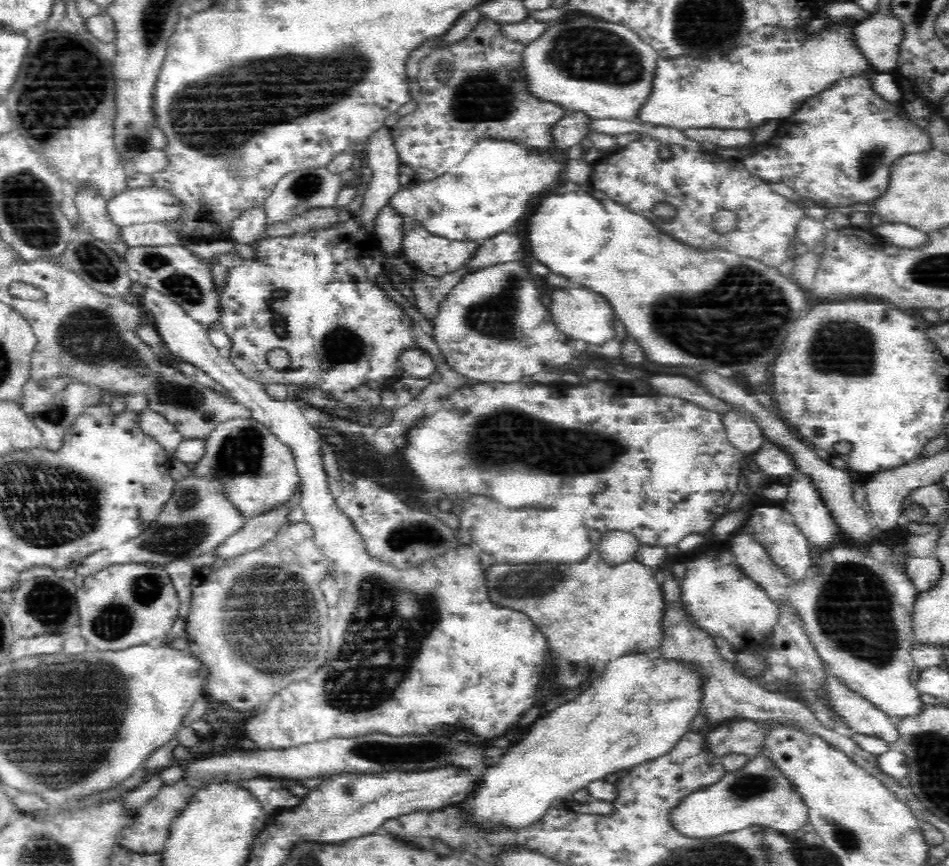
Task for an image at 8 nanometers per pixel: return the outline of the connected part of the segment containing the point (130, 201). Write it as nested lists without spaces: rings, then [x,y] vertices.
[[[160,185],[124,190],[112,202],[108,213],[114,222],[123,226],[134,224],[172,224],[186,212],[184,201],[174,191]]]

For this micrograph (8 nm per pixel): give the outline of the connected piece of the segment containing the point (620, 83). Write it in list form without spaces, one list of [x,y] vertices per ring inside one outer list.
[[[589,16],[571,17],[562,21],[554,21],[553,28],[540,40],[534,40],[534,42],[528,43],[526,50],[523,53],[524,69],[528,71],[528,77],[530,77],[530,91],[536,95],[536,97],[542,97],[542,99],[556,101],[565,108],[582,109],[588,113],[593,119],[606,119],[615,118],[616,120],[625,120],[626,122],[639,122],[639,114],[642,104],[646,102],[646,99],[651,93],[653,83],[653,72],[656,68],[656,63],[659,57],[642,39],[634,35],[632,31],[620,27],[620,25],[610,23],[600,23],[599,20],[589,18]]]

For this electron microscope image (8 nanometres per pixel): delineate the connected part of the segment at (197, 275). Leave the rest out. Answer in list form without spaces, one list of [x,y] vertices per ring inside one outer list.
[[[164,245],[132,247],[128,252],[128,266],[137,274],[137,280],[148,283],[158,292],[163,292],[174,302],[178,303],[185,314],[201,326],[201,330],[220,330],[222,322],[222,301],[220,292],[222,288],[212,274],[211,263],[199,258],[186,246]]]

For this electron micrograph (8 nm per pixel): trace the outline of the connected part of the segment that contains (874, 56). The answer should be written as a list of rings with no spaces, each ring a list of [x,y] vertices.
[[[892,11],[875,12],[869,19],[859,22],[856,39],[876,70],[893,72],[900,64],[906,32],[907,25],[901,16]]]

